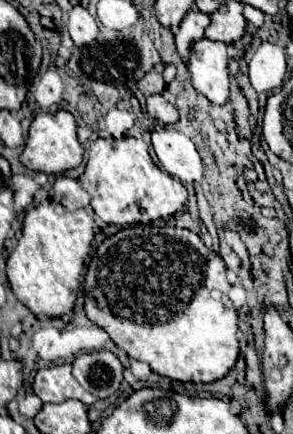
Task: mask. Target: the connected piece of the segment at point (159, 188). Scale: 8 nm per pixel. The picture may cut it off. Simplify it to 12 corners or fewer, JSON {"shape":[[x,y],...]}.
{"shape":[[94,139],[78,177],[116,225],[167,220],[186,187],[142,139]]}

